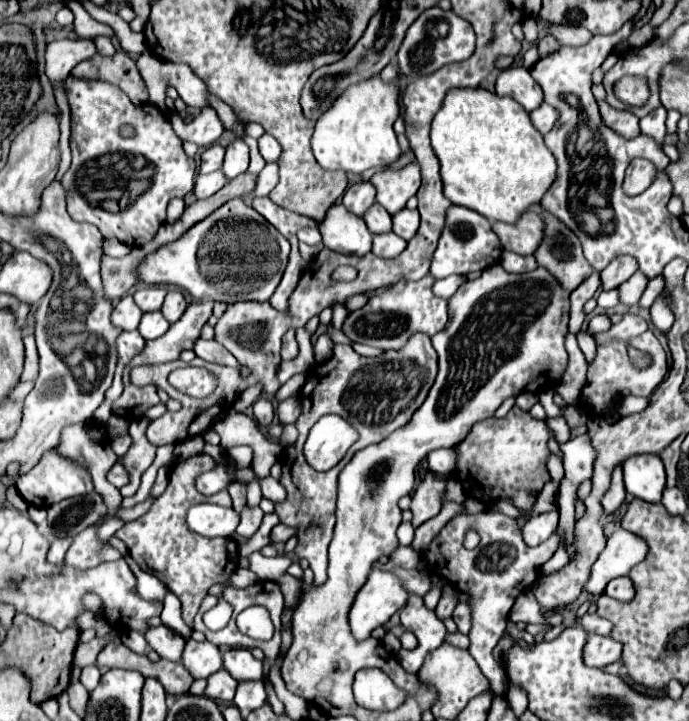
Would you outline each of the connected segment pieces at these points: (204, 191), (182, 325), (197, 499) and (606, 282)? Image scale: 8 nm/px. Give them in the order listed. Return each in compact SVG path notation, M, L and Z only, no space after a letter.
M222 170L212 172L212 174L198 174L196 182L194 182L194 194L196 198L210 198L212 194L216 194L224 184L226 184L226 176L222 174Z
M190 302L182 318L174 324L170 324L168 332L158 338L150 340L146 348L128 362L128 370L140 364L162 364L178 360L182 350L194 348L194 342L200 338L202 326L212 316L212 302Z
M196 454L176 464L176 468L170 470L170 484L164 490L160 498L152 504L152 508L140 516L134 522L128 522L122 530L116 532L116 536L126 544L130 556L140 568L158 570L154 574L160 576L160 580L168 586L172 594L176 594L182 602L182 618L192 628L194 616L200 608L202 598L208 594L210 586L214 584L226 584L230 582L230 576L238 568L238 544L234 540L226 538L204 538L188 530L186 526L186 512L194 504L210 502L218 506L231 506L232 498L228 490L220 490L214 496L204 496L196 490L196 478L198 474L204 474L208 470L214 470L216 462L208 454Z
M618 256L614 258L612 264L608 264L602 272L602 288L604 290L614 290L618 288L622 282L626 282L634 272L638 270L638 262L634 262L634 258L630 256Z

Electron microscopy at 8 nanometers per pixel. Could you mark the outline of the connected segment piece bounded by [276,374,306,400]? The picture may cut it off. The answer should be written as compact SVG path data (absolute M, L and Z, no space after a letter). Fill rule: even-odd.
M294 374L294 376L276 392L278 400L286 400L286 398L290 398L290 396L296 396L296 394L300 392L300 388L304 386L304 382L306 382L306 374Z

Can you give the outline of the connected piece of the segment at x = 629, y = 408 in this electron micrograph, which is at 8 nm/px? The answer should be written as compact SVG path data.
M626 396L620 404L620 416L630 416L634 412L642 412L648 406L648 398L634 398Z

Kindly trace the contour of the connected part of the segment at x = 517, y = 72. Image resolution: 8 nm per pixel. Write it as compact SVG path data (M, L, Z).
M512 66L512 68L502 70L498 80L496 80L496 94L514 98L528 112L536 110L544 102L542 88L534 82L528 68L524 68L524 66L518 66L518 68Z

